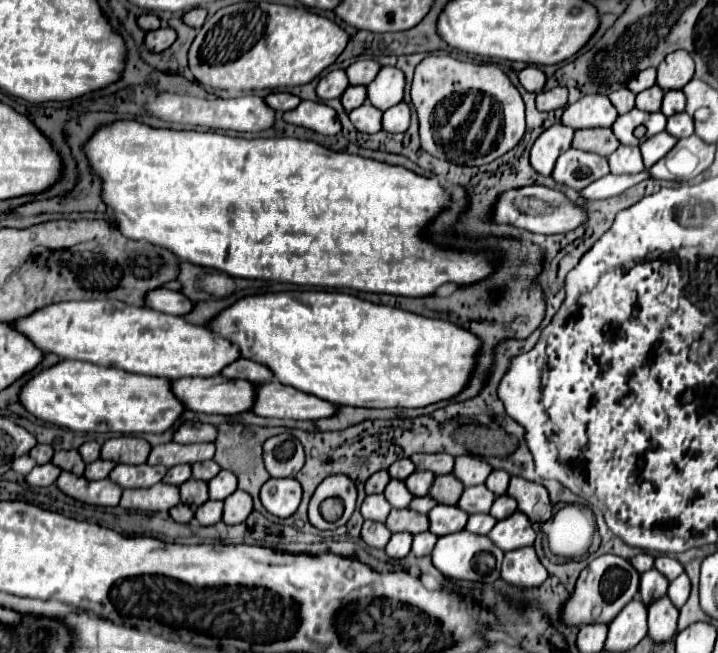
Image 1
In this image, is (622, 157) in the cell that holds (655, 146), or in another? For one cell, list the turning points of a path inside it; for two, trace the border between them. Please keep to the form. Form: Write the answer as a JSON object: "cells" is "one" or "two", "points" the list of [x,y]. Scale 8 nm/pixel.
{"cells":"two","points":[[639,146],[644,165],[646,166],[646,170]]}

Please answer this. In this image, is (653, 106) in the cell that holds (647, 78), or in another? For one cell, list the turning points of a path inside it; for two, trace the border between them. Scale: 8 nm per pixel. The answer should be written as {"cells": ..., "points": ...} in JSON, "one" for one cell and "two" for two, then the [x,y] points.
{"cells":"two","points":[[636,94],[641,93],[646,89],[650,89],[650,87],[656,85]]}

